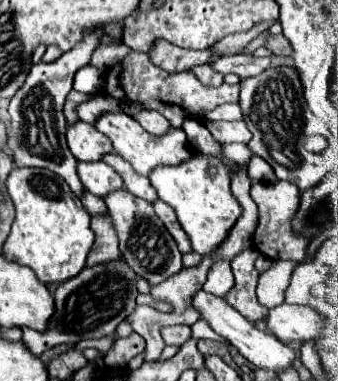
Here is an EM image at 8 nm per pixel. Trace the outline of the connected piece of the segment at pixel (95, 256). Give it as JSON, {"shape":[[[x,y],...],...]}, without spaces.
{"shape":[[[91,217],[91,229],[95,231],[95,243],[89,251],[85,267],[95,267],[99,263],[121,259],[121,251],[117,247],[117,235],[109,217]]]}

